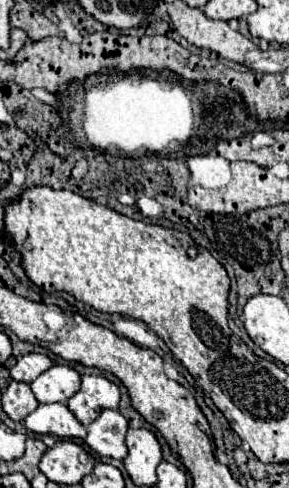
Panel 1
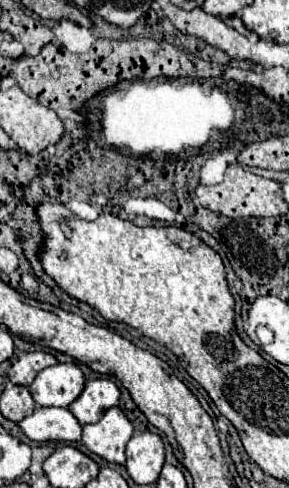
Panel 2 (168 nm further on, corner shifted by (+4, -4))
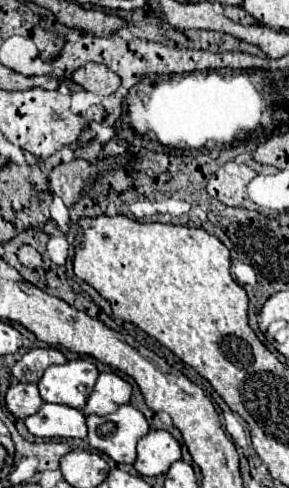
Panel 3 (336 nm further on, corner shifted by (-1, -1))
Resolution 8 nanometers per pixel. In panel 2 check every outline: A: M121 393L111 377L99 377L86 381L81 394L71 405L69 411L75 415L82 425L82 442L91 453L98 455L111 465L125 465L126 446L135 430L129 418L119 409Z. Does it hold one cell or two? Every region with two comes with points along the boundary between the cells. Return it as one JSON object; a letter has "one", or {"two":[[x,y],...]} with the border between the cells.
{"A":{"two":[[117,406],[109,408],[95,422],[82,426]]}}

